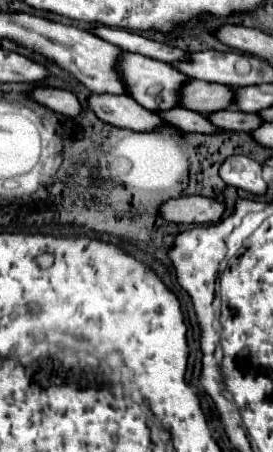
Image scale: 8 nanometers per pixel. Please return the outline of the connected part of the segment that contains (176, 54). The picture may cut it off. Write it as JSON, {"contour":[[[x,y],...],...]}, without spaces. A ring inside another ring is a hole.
{"contour":[[[95,27],[95,29],[91,29],[91,33],[95,33],[97,37],[105,39],[111,45],[119,45],[119,49],[123,49],[123,51],[141,53],[141,55],[147,55],[147,57],[153,57],[153,59],[159,59],[165,63],[187,59],[185,51],[165,45],[165,43],[159,43],[159,41],[153,41],[153,39],[147,39],[133,31],[115,29],[115,27]]]}

